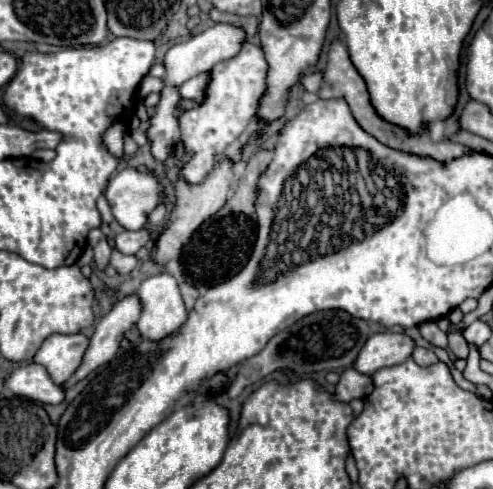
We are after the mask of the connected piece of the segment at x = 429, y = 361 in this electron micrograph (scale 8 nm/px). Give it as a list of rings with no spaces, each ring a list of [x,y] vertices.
[[[416,346],[412,358],[414,358],[414,362],[420,364],[420,366],[432,366],[432,364],[438,364],[438,362],[440,362],[438,356],[436,356],[432,350],[426,350],[426,348],[420,348],[420,346]]]

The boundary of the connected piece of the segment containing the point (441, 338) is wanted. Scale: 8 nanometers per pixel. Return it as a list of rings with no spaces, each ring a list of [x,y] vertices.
[[[424,322],[424,324],[420,324],[420,334],[422,334],[424,340],[432,342],[434,346],[448,348],[448,338],[446,338],[446,334],[444,334],[434,322]]]

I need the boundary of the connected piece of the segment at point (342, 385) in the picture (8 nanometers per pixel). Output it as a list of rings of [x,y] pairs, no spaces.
[[[346,368],[336,386],[334,398],[342,402],[350,402],[352,398],[364,398],[372,392],[372,376],[360,376],[356,368]]]

